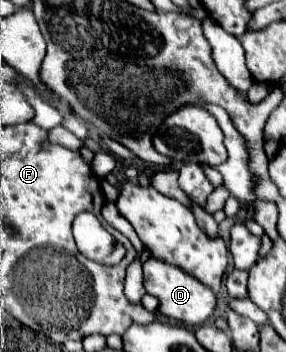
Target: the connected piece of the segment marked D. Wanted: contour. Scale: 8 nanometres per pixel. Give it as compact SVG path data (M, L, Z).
M150 257L144 261L142 267L144 267L146 293L160 299L160 307L158 307L160 313L174 317L178 321L184 321L186 325L202 325L212 315L212 311L216 307L216 295L208 285L200 283L198 279L194 279L192 275L188 275L180 267L170 265L166 261L160 261L160 259Z

